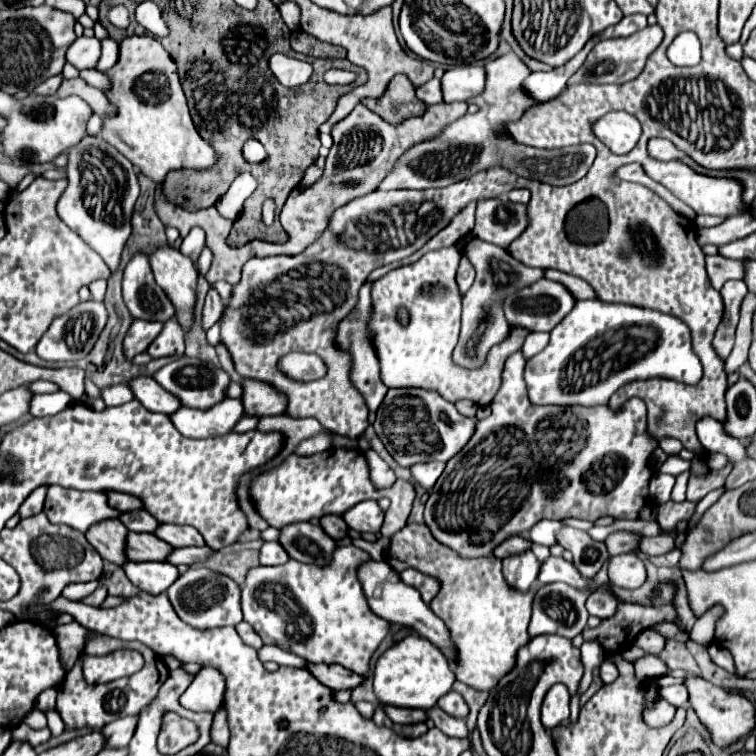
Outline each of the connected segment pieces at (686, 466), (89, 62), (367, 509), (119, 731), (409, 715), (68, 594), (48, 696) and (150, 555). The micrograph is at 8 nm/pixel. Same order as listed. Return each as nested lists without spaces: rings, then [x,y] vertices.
[[[668,456],[668,460],[662,464],[660,470],[666,472],[666,474],[672,474],[672,476],[678,476],[680,472],[690,470],[690,462],[688,460],[682,460],[678,456]]]
[[[80,36],[74,40],[74,44],[68,48],[66,60],[76,66],[78,70],[84,68],[94,68],[100,56],[100,40],[98,38],[86,38]]]
[[[364,500],[358,502],[352,510],[346,510],[342,518],[348,524],[348,528],[356,532],[378,532],[384,522],[384,512],[374,500]]]
[[[126,716],[106,724],[102,728],[102,734],[106,738],[106,748],[126,748],[130,738],[134,736],[136,724],[138,724],[138,716]]]
[[[384,706],[388,718],[396,724],[418,724],[426,722],[426,710],[412,710],[412,708],[396,708],[396,706]]]
[[[84,582],[84,584],[68,584],[62,592],[64,598],[68,600],[74,600],[74,602],[80,602],[84,596],[92,594],[94,590],[98,588],[98,582]]]
[[[46,690],[46,692],[42,692],[40,696],[38,696],[38,700],[36,700],[36,706],[40,708],[40,710],[48,710],[48,708],[54,708],[56,706],[56,690]]]
[[[130,532],[126,536],[126,558],[132,562],[148,562],[148,560],[162,562],[170,552],[172,552],[170,544],[164,544],[154,534]]]

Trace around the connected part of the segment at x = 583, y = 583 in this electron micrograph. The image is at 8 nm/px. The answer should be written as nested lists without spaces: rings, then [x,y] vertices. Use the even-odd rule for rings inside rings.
[[[548,556],[542,566],[540,566],[540,574],[538,574],[540,584],[552,584],[552,582],[566,582],[574,588],[586,588],[588,586],[588,578],[584,578],[572,562],[564,560],[562,556]]]

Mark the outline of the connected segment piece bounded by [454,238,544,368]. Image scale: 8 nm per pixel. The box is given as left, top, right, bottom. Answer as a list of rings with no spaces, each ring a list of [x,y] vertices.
[[[472,238],[470,242],[464,244],[462,256],[470,260],[470,264],[476,270],[474,286],[468,290],[468,294],[462,300],[462,332],[460,332],[460,342],[454,350],[454,354],[466,354],[466,368],[480,368],[494,344],[500,344],[500,340],[506,340],[510,328],[502,312],[502,302],[508,294],[530,286],[534,280],[542,278],[540,268],[528,268],[514,260],[504,248],[498,248],[490,242]]]

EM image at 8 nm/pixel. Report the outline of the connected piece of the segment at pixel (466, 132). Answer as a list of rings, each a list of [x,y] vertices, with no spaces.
[[[512,52],[486,62],[484,68],[486,68],[486,86],[474,98],[474,102],[480,106],[480,112],[464,114],[458,122],[448,124],[438,136],[414,144],[414,148],[408,148],[396,160],[394,168],[386,174],[386,178],[380,182],[376,190],[444,188],[494,164],[506,166],[512,172],[520,172],[520,176],[524,178],[540,180],[554,186],[572,184],[588,172],[596,156],[574,156],[574,154],[568,156],[550,150],[516,146],[510,138],[498,138],[500,124],[516,120],[516,114],[524,114],[524,110],[534,104],[534,100],[526,96],[526,92],[522,90],[522,82],[530,74],[530,70]]]

